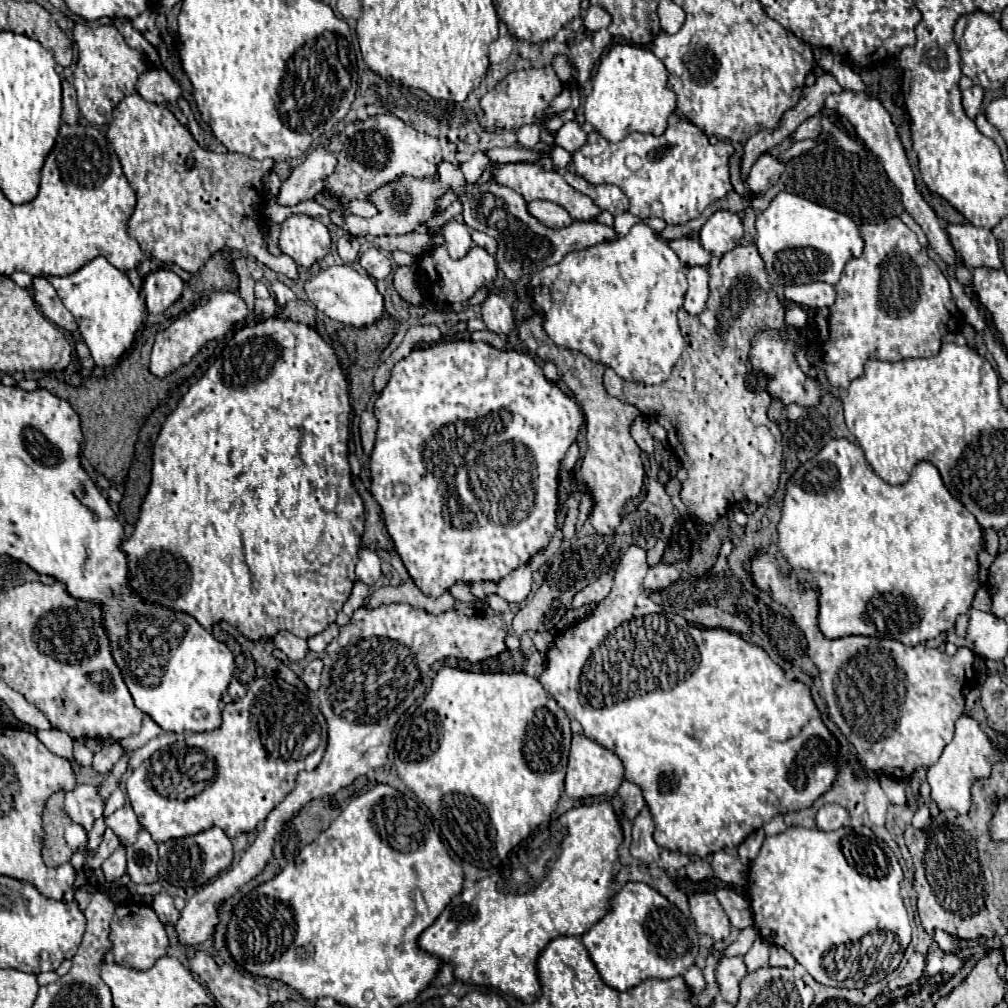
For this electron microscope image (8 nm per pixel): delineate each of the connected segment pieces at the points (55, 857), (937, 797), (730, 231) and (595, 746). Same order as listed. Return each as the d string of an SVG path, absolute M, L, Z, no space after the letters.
M65 791L53 793L43 811L43 829L45 829L43 859L45 859L45 865L49 865L49 867L67 863L71 859L71 855L75 853L65 841L65 829L73 821L69 819L69 815L63 809L63 797L65 797Z
M963 713L955 723L955 737L943 749L939 761L927 769L927 781L931 785L931 797L939 809L955 809L959 813L969 811L971 801L971 783L979 777L989 777L993 757L997 749L991 745L989 737L983 733L979 723Z
M725 209L715 211L699 231L703 249L707 249L717 257L735 249L741 237L743 237L743 219L737 213Z
M581 735L573 737L571 743L571 753L569 753L569 763L567 763L567 777L565 777L565 793L573 799L583 799L583 797L597 797L597 795L613 795L621 781L623 781L623 763L621 759L599 745L597 741Z

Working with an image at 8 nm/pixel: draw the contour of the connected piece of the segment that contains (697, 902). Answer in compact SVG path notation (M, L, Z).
M695 893L689 897L691 915L697 931L709 935L713 941L723 941L731 933L731 923L713 893Z

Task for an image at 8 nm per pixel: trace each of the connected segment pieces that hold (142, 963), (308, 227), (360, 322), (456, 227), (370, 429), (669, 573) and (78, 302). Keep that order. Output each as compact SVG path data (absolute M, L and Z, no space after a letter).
M121 905L121 907L117 907L115 917L111 921L111 935L109 937L111 937L113 949L107 953L105 961L115 961L115 963L129 965L135 969L153 967L153 963L167 953L167 945L169 945L163 923L159 921L153 907L145 907L145 905Z
M291 215L281 223L279 247L285 255L293 257L297 265L309 269L331 251L329 229L319 219Z
M333 265L325 271L319 271L317 275L311 275L305 281L305 293L309 301L323 311L329 319L341 321L351 327L363 327L379 319L385 309L383 309L383 297L375 287L375 281L367 277L365 273L355 271L351 265Z
M449 221L443 229L443 239L445 239L445 247L449 251L449 255L453 259L459 259L467 253L467 249L471 249L473 245L473 239L471 239L471 231L465 223L459 223L459 221Z
M363 411L361 415L361 441L363 441L363 451L369 455L373 451L375 445L375 433L377 433L377 417L373 415L373 411Z
M673 565L649 567L649 573L644 578L644 588L651 591L662 591L679 578L679 572Z
M95 257L73 275L43 276L57 291L67 311L75 317L79 335L99 367L109 367L131 347L135 333L145 317L145 301L139 297L127 275L115 269L105 257Z

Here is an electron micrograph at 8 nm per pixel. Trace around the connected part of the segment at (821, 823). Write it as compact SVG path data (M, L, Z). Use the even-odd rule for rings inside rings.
M827 803L817 811L817 827L821 831L833 831L849 825L849 811L837 803Z

